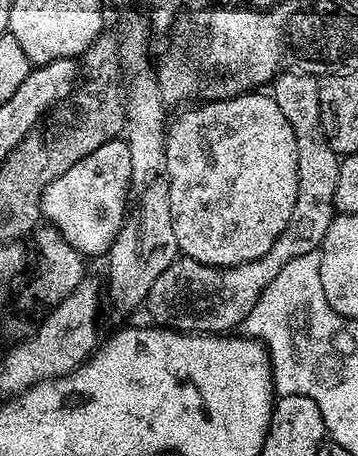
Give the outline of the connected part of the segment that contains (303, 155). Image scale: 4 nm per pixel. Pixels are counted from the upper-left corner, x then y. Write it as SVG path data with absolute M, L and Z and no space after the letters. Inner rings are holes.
M282 71L277 74L271 85L271 96L279 103L279 107L287 119L291 123L295 135L297 136L297 162L299 163L299 191L297 192L297 202L295 203L295 211L291 215L291 219L287 223L287 227L281 232L277 242L271 247L271 251L267 251L267 255L263 255L258 261L251 263L243 263L242 265L200 265L198 261L184 255L178 256L169 262L153 277L153 286L149 292L149 296L145 298L143 305L154 322L164 322L166 326L176 326L181 331L196 331L199 333L215 333L218 335L228 334L236 327L244 326L245 317L251 311L251 307L255 307L255 303L259 299L259 295L263 295L263 291L271 283L271 279L275 279L275 275L279 275L279 271L283 267L287 267L287 263L291 263L291 259L295 259L299 255L307 255L308 253L318 252L323 243L323 239L327 235L327 227L331 227L335 216L335 191L339 183L339 167L341 162L339 155L325 140L325 135L321 125L321 87L318 78L313 78L309 71Z

